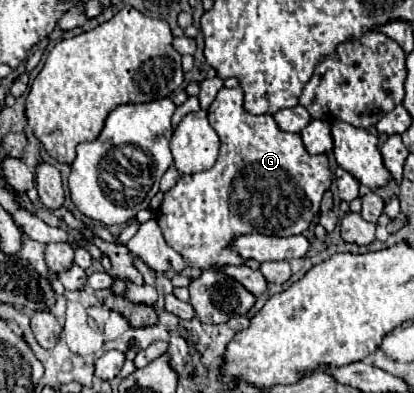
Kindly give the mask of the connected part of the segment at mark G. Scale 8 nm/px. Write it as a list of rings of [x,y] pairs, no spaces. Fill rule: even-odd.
[[[221,88],[217,98],[213,100],[213,104],[209,106],[209,124],[215,128],[219,140],[221,140],[221,152],[219,152],[219,158],[215,162],[215,166],[211,170],[205,170],[205,172],[197,172],[197,174],[189,174],[189,176],[181,176],[177,180],[177,184],[165,192],[165,198],[163,198],[163,204],[159,206],[159,212],[157,212],[157,224],[161,224],[161,232],[165,236],[165,242],[183,256],[185,264],[189,268],[215,268],[215,266],[237,266],[237,254],[235,250],[231,248],[231,242],[233,242],[233,236],[241,236],[241,234],[263,234],[263,236],[293,236],[293,234],[303,234],[309,224],[313,222],[313,218],[319,214],[319,202],[323,198],[323,192],[331,186],[331,170],[329,170],[329,160],[325,154],[307,154],[305,146],[303,146],[303,140],[299,134],[287,134],[283,130],[279,130],[277,122],[273,120],[271,114],[261,114],[261,116],[253,116],[249,114],[245,108],[243,108],[243,90],[241,88]]]

